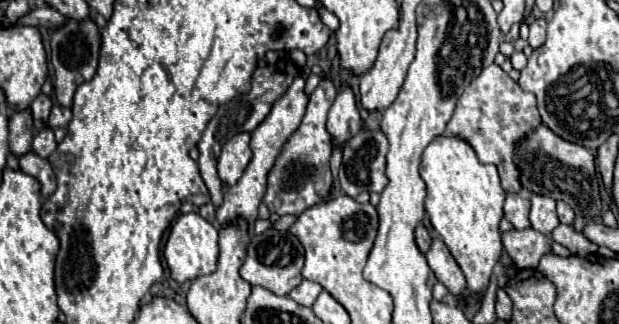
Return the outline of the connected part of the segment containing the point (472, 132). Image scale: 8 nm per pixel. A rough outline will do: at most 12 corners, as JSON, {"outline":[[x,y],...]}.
{"outline":[[490,64],[460,96],[448,134],[524,192],[514,142],[540,124],[536,96]]}

